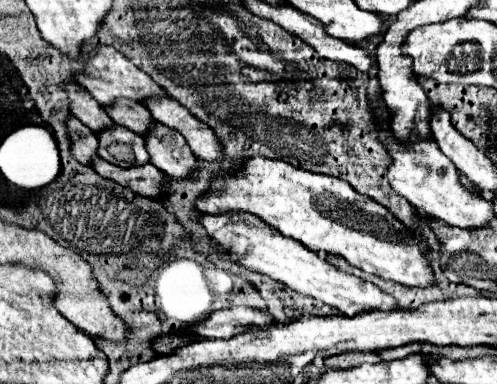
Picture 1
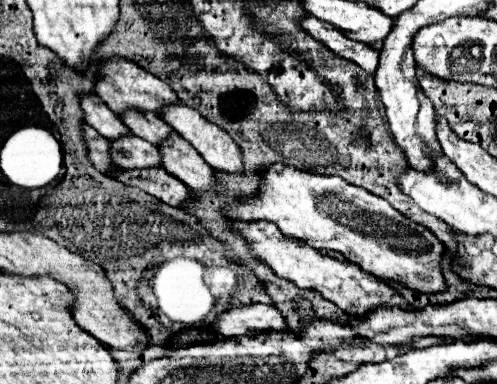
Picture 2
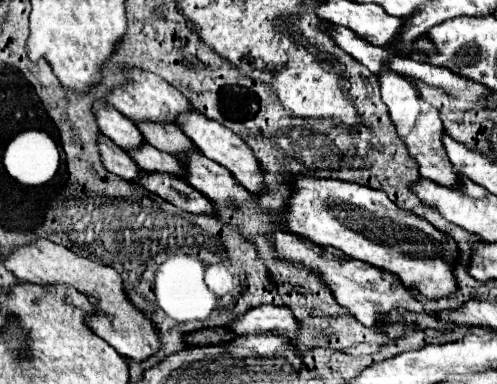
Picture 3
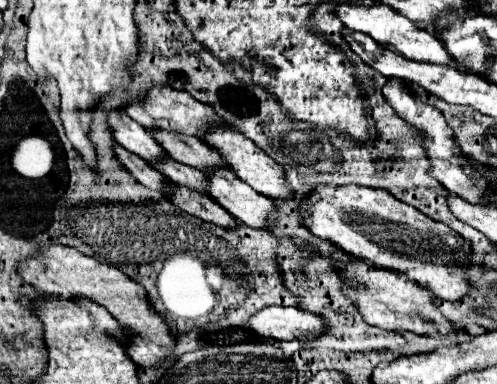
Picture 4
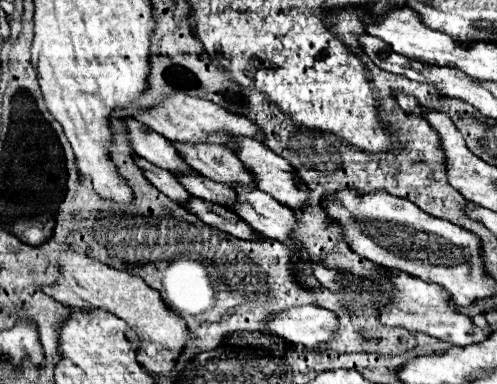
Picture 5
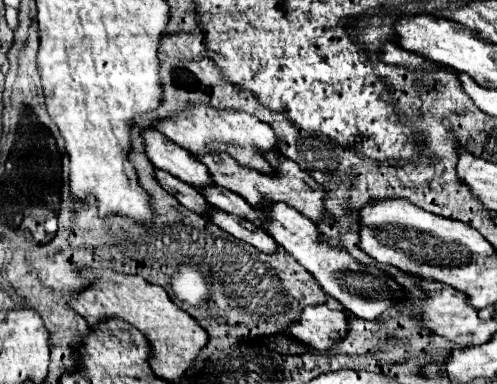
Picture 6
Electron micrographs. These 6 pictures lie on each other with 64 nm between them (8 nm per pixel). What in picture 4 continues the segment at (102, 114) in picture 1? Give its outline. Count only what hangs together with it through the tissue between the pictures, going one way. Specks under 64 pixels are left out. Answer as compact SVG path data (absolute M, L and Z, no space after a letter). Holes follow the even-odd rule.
M112 112L108 116L108 126L114 132L116 142L140 158L148 162L162 162L168 158L164 148L156 142L154 132L128 118L126 112Z

